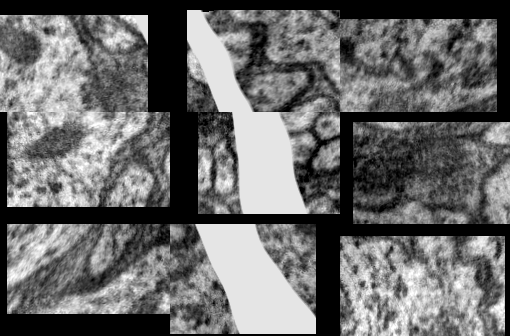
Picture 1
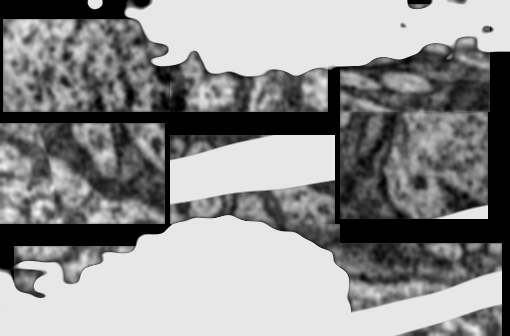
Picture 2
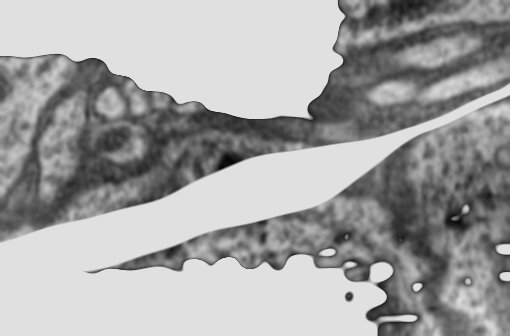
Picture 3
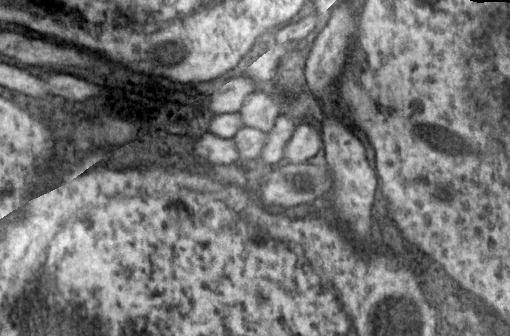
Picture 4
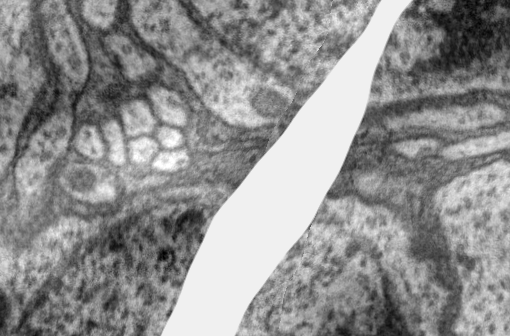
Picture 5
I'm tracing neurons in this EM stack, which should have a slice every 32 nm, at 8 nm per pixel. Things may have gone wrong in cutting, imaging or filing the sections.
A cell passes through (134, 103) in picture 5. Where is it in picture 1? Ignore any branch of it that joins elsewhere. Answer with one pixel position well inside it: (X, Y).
(294, 116)

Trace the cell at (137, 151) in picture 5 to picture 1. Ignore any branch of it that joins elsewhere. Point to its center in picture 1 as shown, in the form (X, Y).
(301, 145)

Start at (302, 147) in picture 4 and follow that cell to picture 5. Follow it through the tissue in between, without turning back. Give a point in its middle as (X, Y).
(87, 142)

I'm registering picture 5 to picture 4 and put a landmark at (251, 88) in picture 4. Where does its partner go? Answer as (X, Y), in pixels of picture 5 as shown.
(150, 96)

